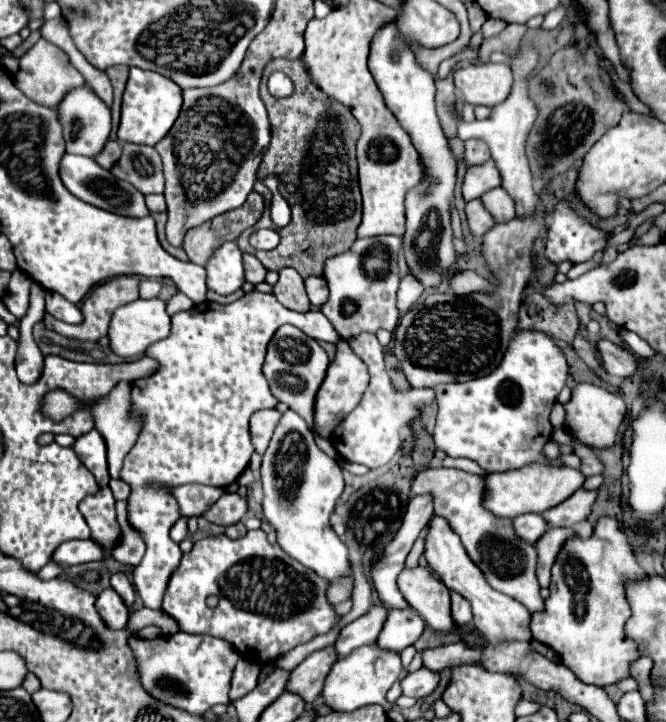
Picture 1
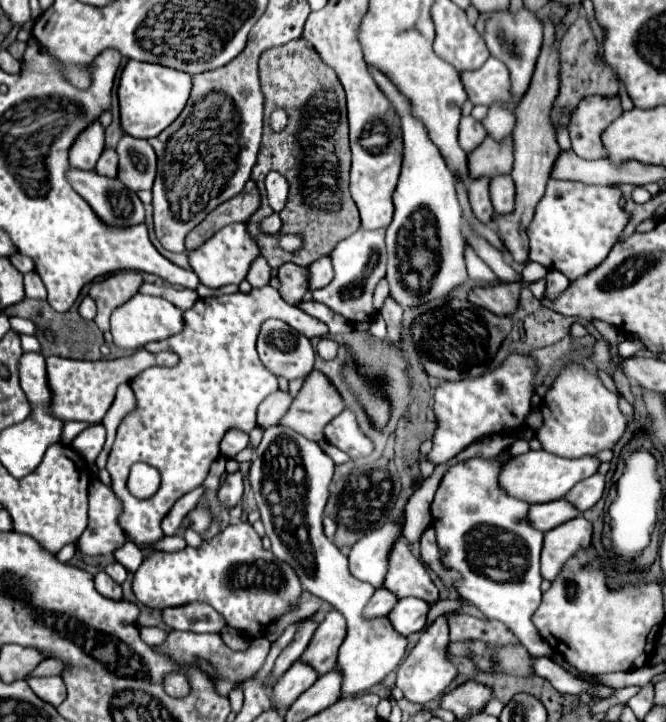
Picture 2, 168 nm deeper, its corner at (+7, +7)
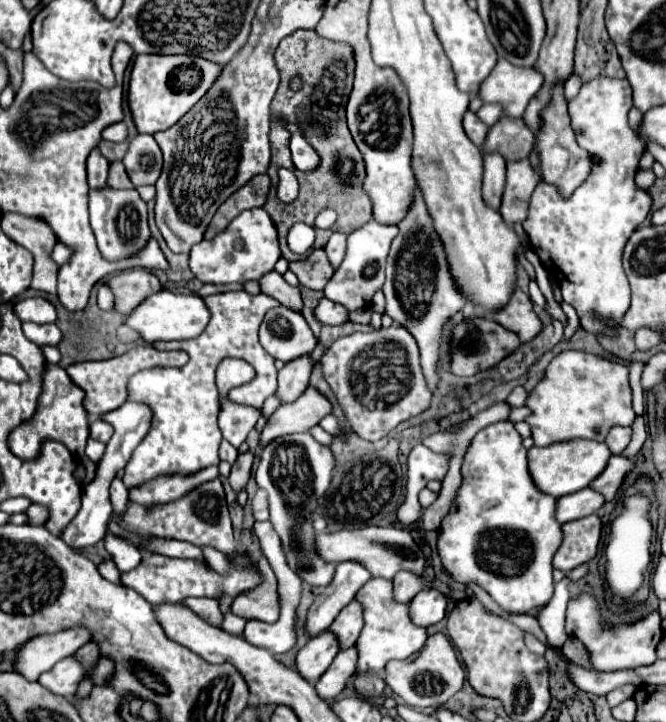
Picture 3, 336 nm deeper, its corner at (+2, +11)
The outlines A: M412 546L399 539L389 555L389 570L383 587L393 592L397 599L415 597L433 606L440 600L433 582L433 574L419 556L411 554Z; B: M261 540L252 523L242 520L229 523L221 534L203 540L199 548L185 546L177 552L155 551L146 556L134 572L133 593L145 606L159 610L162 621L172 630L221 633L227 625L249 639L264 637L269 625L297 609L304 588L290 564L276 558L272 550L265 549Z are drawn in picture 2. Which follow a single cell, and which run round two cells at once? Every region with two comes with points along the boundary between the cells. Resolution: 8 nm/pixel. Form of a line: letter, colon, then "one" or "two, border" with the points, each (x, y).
A: one
B: two, border (159, 610), (167, 606), (183, 606), (186, 603), (204, 602), (211, 606), (226, 624)

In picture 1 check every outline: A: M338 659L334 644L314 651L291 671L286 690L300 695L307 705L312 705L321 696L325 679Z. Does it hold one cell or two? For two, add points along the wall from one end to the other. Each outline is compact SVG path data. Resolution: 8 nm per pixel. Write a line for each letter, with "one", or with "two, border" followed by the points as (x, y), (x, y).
A: one

